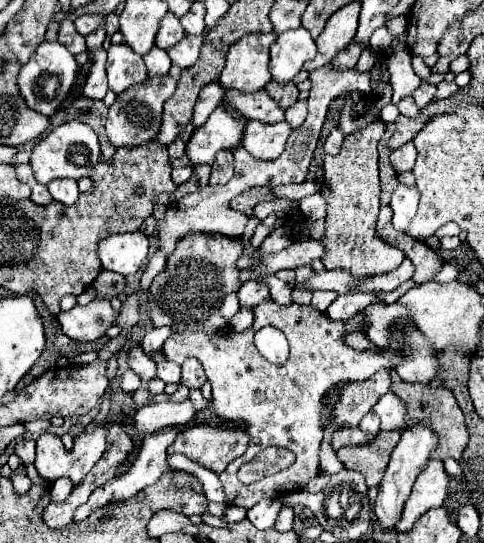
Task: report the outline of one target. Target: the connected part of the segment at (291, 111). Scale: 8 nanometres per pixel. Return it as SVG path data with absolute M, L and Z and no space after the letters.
M298 100L296 104L292 104L292 106L286 110L286 122L288 122L292 128L298 128L298 126L306 120L306 112L308 112L308 104Z

